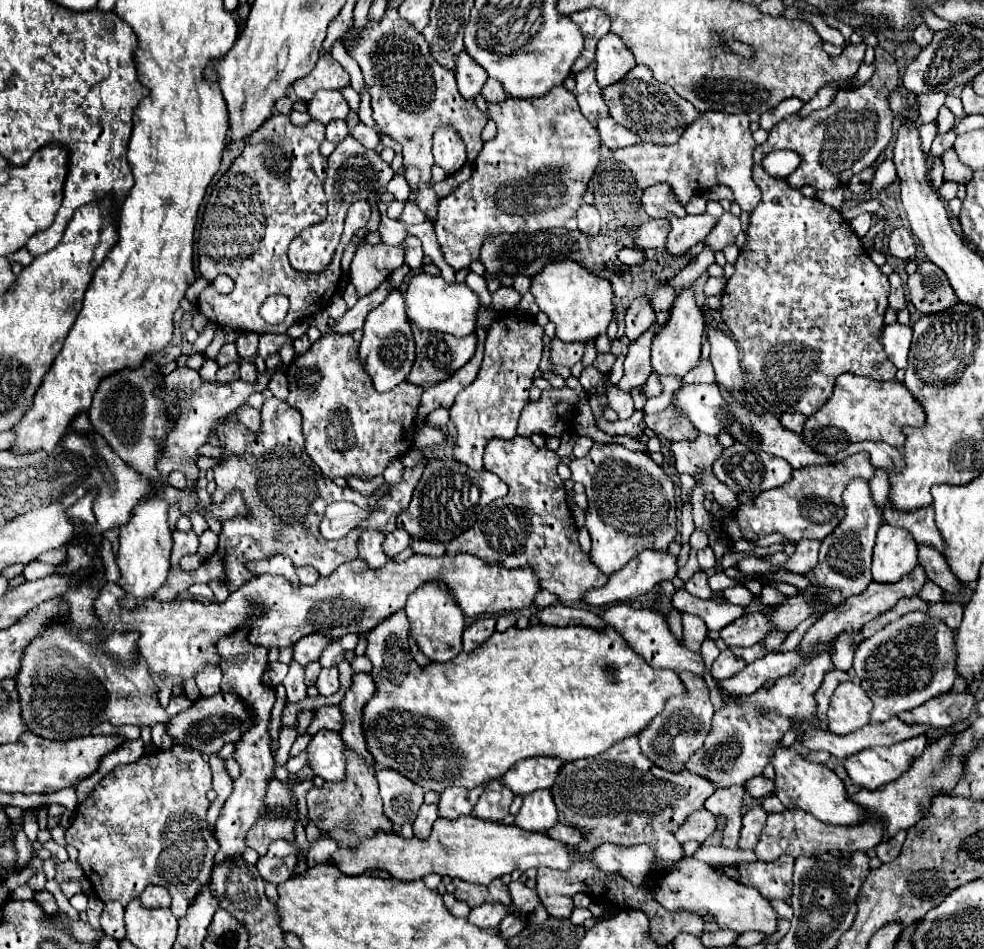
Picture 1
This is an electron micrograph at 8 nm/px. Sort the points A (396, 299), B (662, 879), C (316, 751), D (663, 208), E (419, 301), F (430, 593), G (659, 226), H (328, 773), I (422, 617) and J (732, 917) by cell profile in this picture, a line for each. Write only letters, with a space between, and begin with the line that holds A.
A
B J
C H
D
E
F I
G

